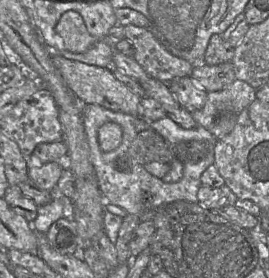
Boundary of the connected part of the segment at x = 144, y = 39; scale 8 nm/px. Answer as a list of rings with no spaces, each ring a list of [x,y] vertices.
[[[126,25],[125,37],[135,47],[133,58],[150,77],[165,83],[178,78],[191,77],[194,66],[172,55],[149,29]]]

